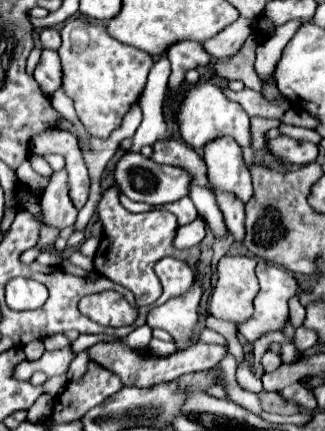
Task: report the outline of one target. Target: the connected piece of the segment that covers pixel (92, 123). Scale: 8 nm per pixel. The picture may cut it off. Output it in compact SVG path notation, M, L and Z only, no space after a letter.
M70 18L64 22L60 36L62 46L58 50L58 56L64 70L62 88L74 100L78 118L82 120L90 136L107 139L112 130L122 124L122 118L130 110L130 106L140 98L154 60L150 54L112 38L106 32L104 22Z

